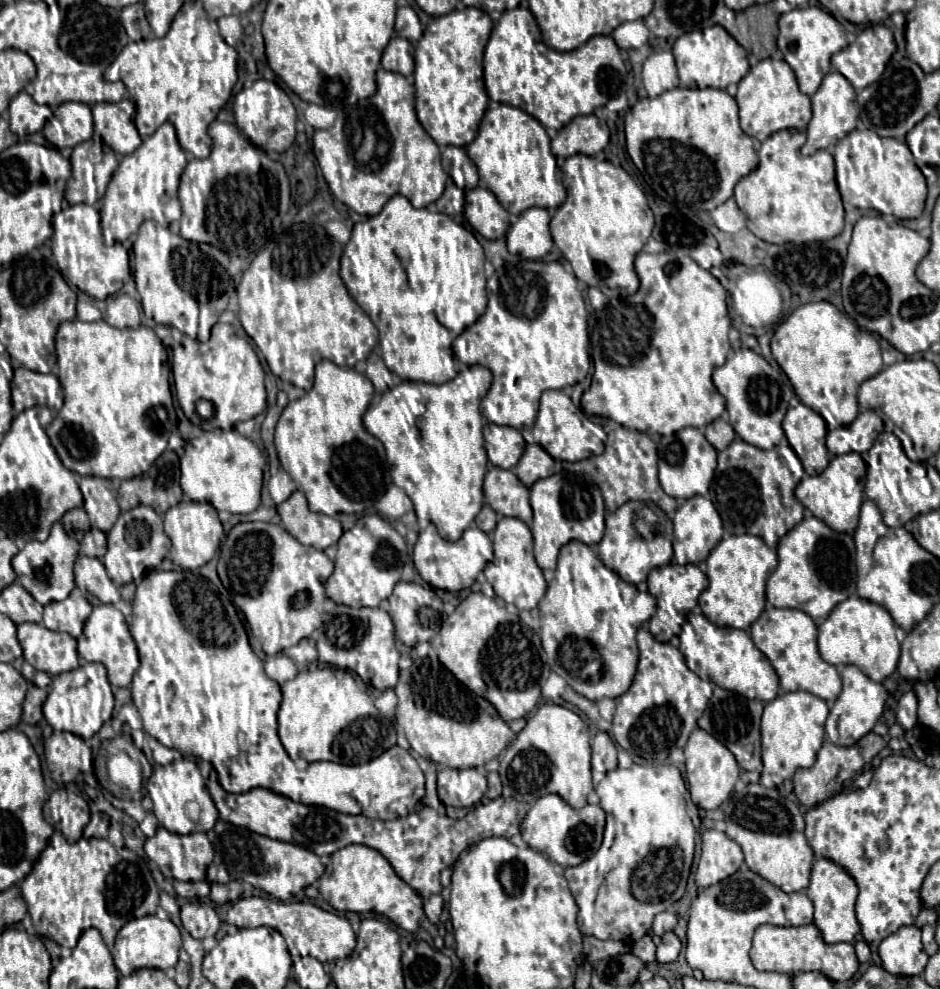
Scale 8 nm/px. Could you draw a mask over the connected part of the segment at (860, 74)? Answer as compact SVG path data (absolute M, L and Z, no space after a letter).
M870 25L856 37L856 43L832 57L832 67L840 71L856 91L862 91L884 73L894 51L892 31L884 25Z

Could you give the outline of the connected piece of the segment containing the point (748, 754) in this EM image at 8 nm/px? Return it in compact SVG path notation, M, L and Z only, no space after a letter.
M714 687L714 695L710 699L708 709L698 719L698 727L708 731L712 737L716 737L720 743L724 743L736 757L738 765L746 771L760 771L762 759L760 759L760 717L762 717L762 703L744 699L742 695L736 695L732 691L726 691L722 687Z

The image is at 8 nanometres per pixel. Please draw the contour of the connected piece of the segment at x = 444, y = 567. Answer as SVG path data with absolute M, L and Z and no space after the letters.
M428 525L420 535L418 535L418 543L414 547L414 565L420 573L420 577L430 583L434 589L444 589L444 591L460 591L460 589L468 589L478 573L486 567L486 563L494 557L492 553L492 541L490 537L480 531L478 527L470 527L464 531L464 535L450 543L446 539L442 539L436 531L434 525Z

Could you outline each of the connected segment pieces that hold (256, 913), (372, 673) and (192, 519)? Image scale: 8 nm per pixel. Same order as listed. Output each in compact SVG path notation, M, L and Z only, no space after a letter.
M264 897L240 899L228 911L228 923L236 927L266 925L276 929L278 933L282 933L293 959L312 955L322 963L326 963L326 961L348 957L352 953L352 947L356 947L356 935L346 917L324 911L309 901L283 902L264 899Z
M346 607L348 611L346 613L354 613L356 619L360 619L362 623L362 635L360 635L360 641L346 649L346 647L336 647L328 637L326 633L322 633L318 637L318 659L322 663L330 663L330 665L336 665L336 667L342 667L342 669L350 669L354 673L358 673L366 683L370 683L372 687L384 691L384 689L392 689L396 683L398 683L398 659L400 659L400 653L394 645L394 623L390 619L390 615L382 609L368 609L368 607L362 607L362 609L350 609Z
M180 501L176 507L168 509L164 515L164 531L172 541L170 557L182 569L198 569L206 565L220 547L220 539L224 535L222 523L218 519L218 511L210 503L194 503L194 501Z

